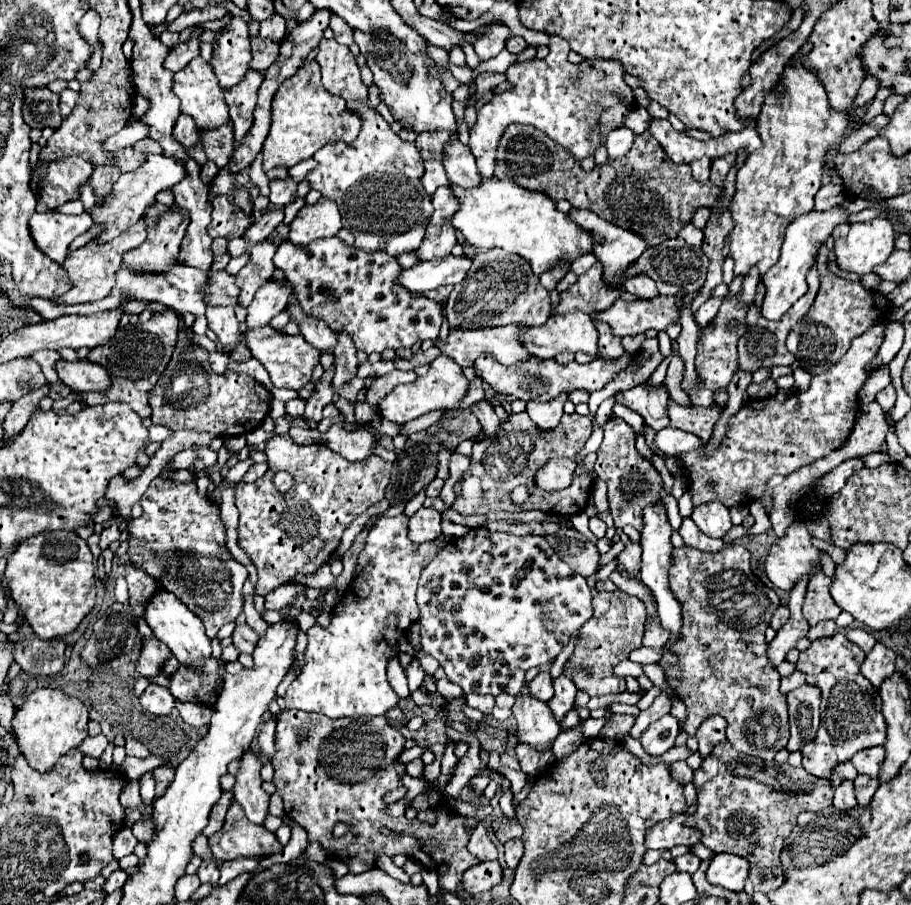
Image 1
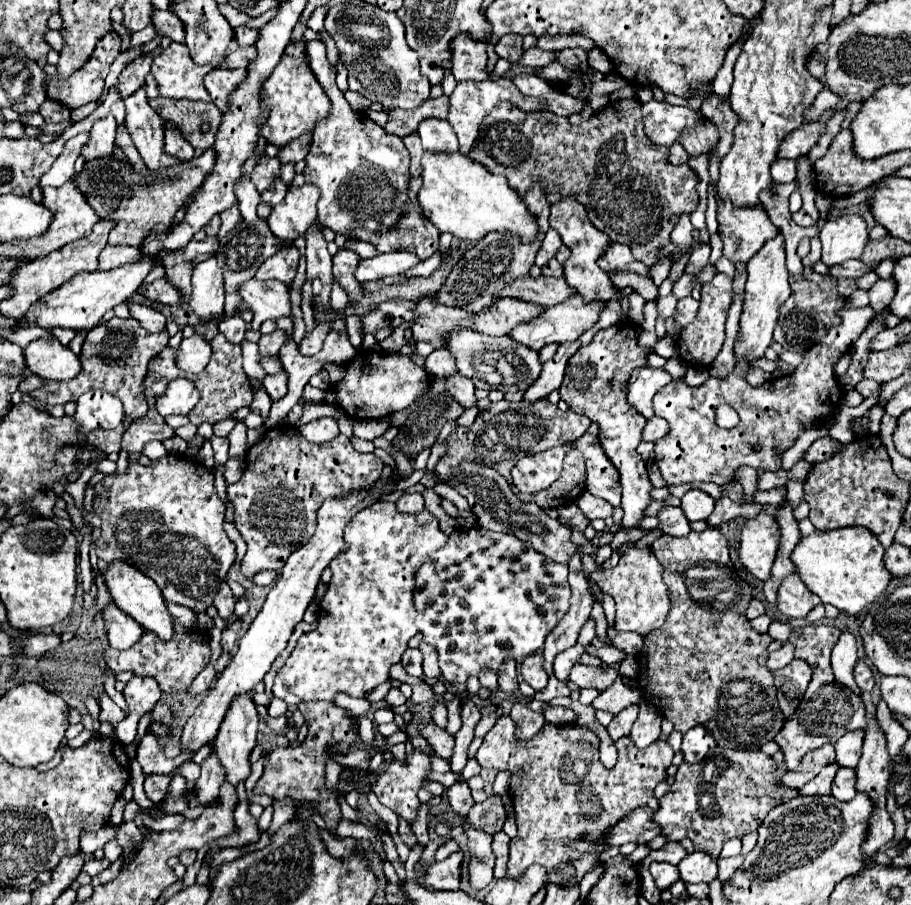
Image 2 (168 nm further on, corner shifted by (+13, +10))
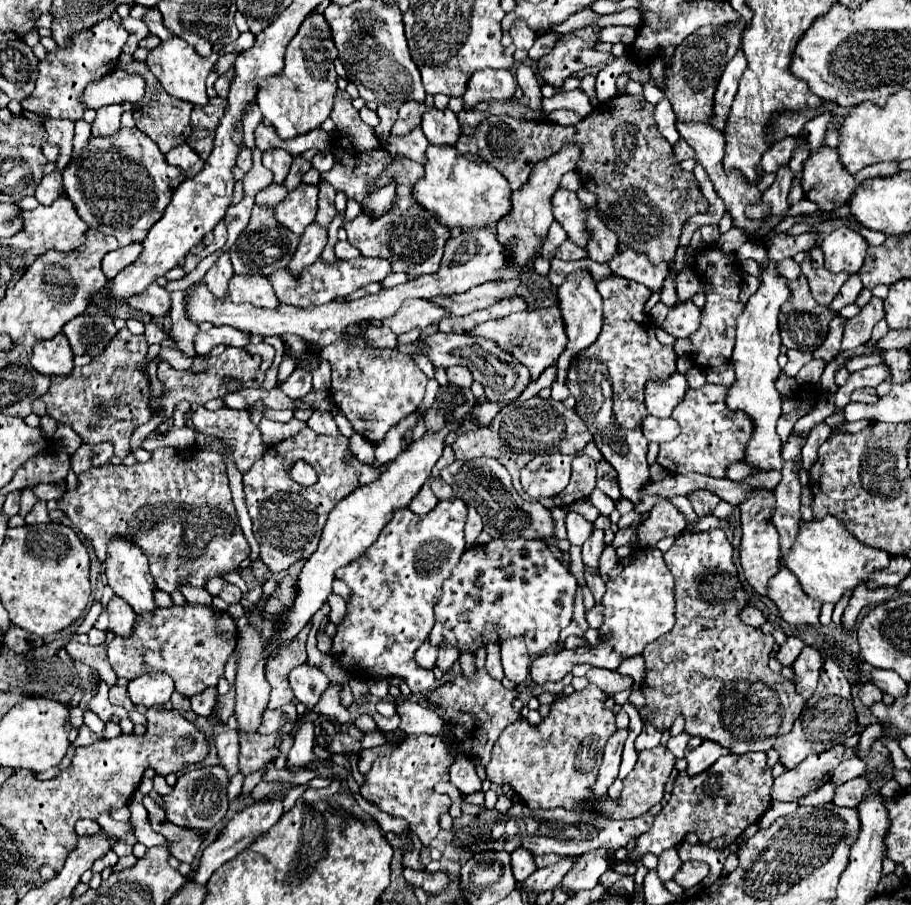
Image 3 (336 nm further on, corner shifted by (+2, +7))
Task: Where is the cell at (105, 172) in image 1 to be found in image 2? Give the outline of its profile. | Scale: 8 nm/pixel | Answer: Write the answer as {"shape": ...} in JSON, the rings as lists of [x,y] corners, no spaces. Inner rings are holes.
{"shape":[[[106,114],[104,118],[96,120],[90,134],[88,144],[82,146],[84,160],[94,160],[96,156],[108,156],[114,150],[114,134],[116,134],[116,120],[112,114]]]}

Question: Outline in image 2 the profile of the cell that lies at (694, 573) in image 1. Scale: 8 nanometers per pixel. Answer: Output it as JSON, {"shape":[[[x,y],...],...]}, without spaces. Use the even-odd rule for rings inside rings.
{"shape":[[[716,528],[690,532],[680,538],[664,534],[652,544],[652,552],[664,566],[664,582],[668,586],[672,610],[664,628],[644,636],[644,648],[636,658],[640,666],[638,686],[644,700],[656,706],[664,718],[672,720],[678,732],[686,732],[700,724],[712,732],[720,748],[758,750],[782,730],[784,714],[778,708],[772,672],[756,662],[758,654],[768,648],[772,638],[752,630],[744,616],[752,600],[752,586],[738,578],[728,556],[728,540]]]}

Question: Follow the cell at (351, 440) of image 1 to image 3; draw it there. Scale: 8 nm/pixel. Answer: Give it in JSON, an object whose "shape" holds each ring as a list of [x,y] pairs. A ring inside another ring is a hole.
{"shape":[[[315,409],[313,415],[309,417],[307,425],[319,435],[333,435],[333,437],[339,435],[339,427],[337,427],[337,423],[335,423],[335,419],[333,419],[333,415],[329,411]]]}

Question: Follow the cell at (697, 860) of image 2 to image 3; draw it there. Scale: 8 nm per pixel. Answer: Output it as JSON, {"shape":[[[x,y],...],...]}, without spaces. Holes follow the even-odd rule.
{"shape":[[[687,861],[681,865],[679,873],[675,875],[675,881],[683,887],[683,889],[691,889],[695,885],[699,885],[705,877],[709,875],[709,865],[703,861]]]}

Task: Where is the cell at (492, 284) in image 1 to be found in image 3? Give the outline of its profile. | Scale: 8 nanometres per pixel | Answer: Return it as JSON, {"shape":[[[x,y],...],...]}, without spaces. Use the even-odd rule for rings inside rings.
{"shape":[[[565,145],[557,155],[553,155],[551,159],[539,161],[533,171],[531,171],[531,179],[527,181],[527,185],[523,185],[519,191],[513,191],[513,211],[509,213],[509,217],[501,219],[497,223],[497,239],[501,243],[503,249],[507,249],[509,253],[509,265],[517,267],[517,273],[523,271],[533,271],[533,263],[535,259],[541,255],[541,245],[549,233],[549,227],[553,223],[553,207],[551,207],[551,199],[561,183],[561,177],[575,169],[575,163],[579,161],[579,147],[575,145]]]}

